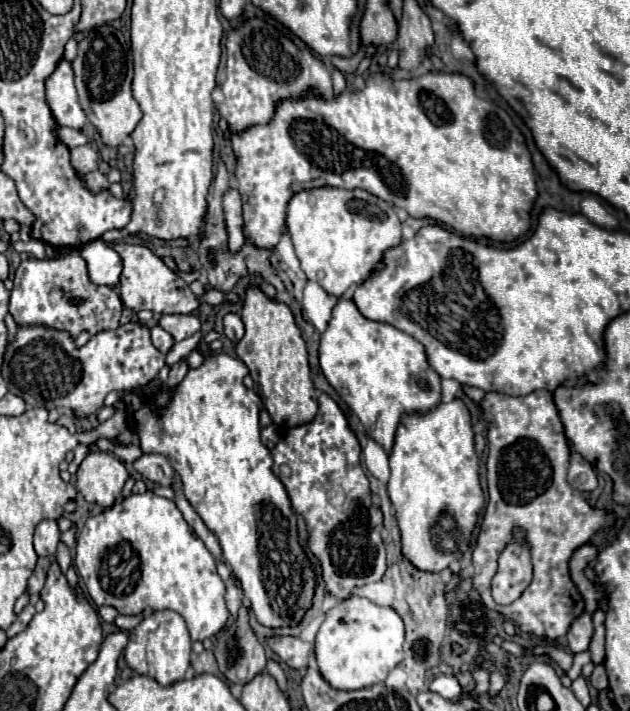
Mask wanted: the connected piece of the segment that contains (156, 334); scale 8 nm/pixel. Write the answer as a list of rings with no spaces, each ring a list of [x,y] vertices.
[[[156,324],[156,326],[152,328],[152,344],[154,344],[160,352],[166,354],[166,352],[172,348],[174,342],[172,342],[172,336],[170,336],[162,326]]]

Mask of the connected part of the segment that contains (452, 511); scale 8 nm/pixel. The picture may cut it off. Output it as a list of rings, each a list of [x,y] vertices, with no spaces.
[[[452,400],[450,404],[438,404],[434,410],[426,412],[426,414],[408,414],[402,418],[402,424],[396,430],[396,440],[394,440],[394,448],[390,454],[390,482],[388,482],[388,494],[390,494],[390,502],[396,508],[396,520],[398,520],[398,528],[400,528],[400,536],[402,536],[402,556],[418,570],[422,572],[442,572],[444,568],[448,568],[454,560],[460,560],[464,556],[464,552],[470,546],[472,540],[472,532],[478,520],[478,512],[484,506],[484,492],[480,486],[480,478],[478,478],[478,456],[474,450],[474,432],[472,432],[472,424],[470,424],[470,414],[468,408],[462,400]]]

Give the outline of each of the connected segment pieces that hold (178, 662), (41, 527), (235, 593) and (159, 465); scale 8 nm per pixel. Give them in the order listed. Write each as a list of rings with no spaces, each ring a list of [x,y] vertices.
[[[160,610],[160,612],[148,614],[130,632],[130,640],[124,650],[124,658],[136,674],[150,676],[158,684],[170,686],[184,678],[184,672],[190,666],[190,654],[192,654],[190,646],[192,646],[192,640],[190,640],[184,618],[174,610]]]
[[[42,520],[34,532],[34,550],[38,556],[54,556],[60,542],[60,530],[56,520]]]
[[[232,580],[226,582],[226,602],[228,602],[228,608],[230,608],[230,614],[236,616],[238,608],[240,608],[240,590],[234,586]]]
[[[150,454],[150,456],[140,456],[134,462],[134,468],[148,478],[150,482],[156,482],[160,486],[172,486],[176,482],[176,472],[170,466],[168,458],[162,454]]]

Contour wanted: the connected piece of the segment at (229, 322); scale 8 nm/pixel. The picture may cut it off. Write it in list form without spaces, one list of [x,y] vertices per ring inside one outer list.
[[[229,313],[228,316],[225,316],[223,325],[224,334],[228,336],[228,338],[232,338],[234,342],[240,340],[240,336],[242,336],[242,320],[237,314]]]

